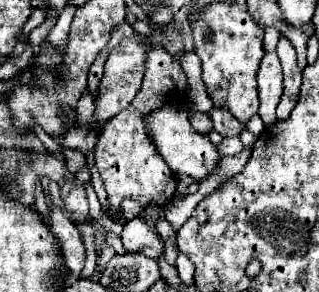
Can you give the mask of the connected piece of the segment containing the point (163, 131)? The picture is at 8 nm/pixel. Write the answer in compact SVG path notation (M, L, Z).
M166 104L158 110L152 110L144 116L144 126L148 138L156 144L156 150L160 150L160 156L170 166L170 170L176 176L192 176L196 180L204 180L216 166L220 154L216 146L202 134L198 134L190 122L188 122L188 110L182 104Z

